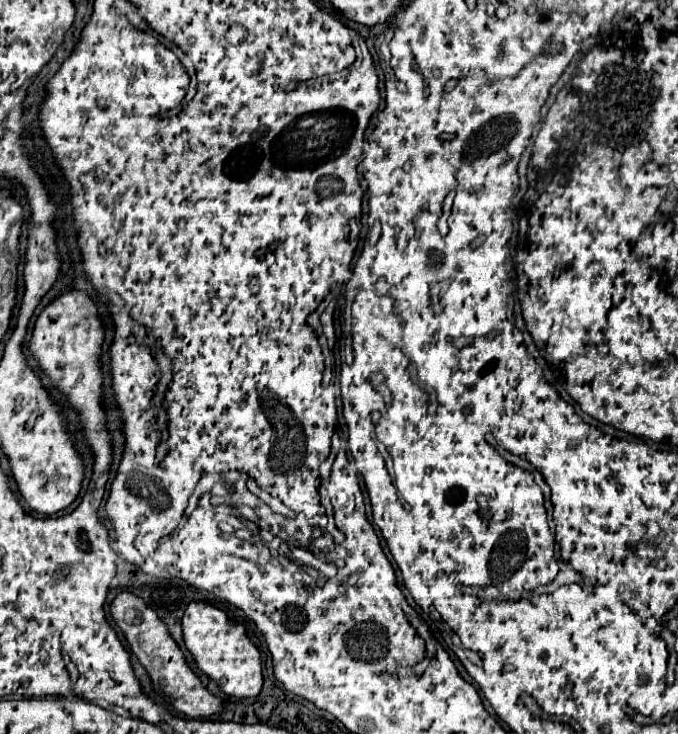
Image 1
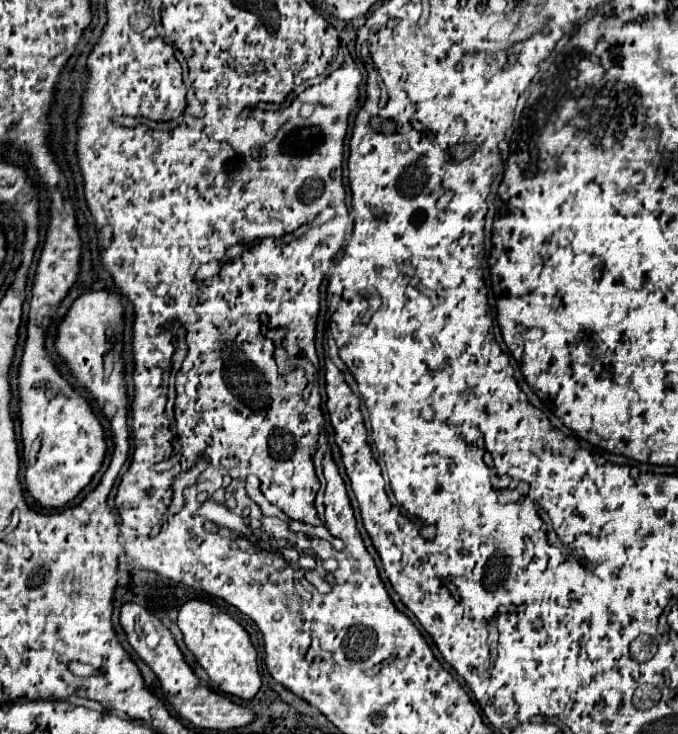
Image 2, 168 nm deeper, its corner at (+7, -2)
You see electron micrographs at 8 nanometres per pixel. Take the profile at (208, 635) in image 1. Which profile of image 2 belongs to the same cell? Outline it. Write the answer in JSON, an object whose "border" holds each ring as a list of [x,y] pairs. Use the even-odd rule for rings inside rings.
{"border":[[[190,600],[180,608],[178,626],[182,630],[186,648],[196,656],[198,664],[210,674],[210,680],[222,692],[242,700],[250,700],[256,696],[256,692],[260,690],[256,650],[250,642],[248,632],[236,620],[232,620],[228,614],[220,612],[208,602]]]}

